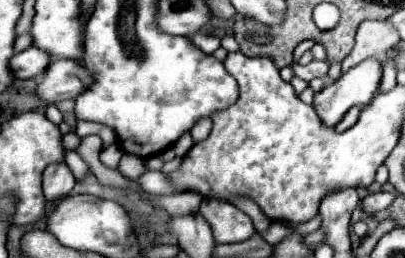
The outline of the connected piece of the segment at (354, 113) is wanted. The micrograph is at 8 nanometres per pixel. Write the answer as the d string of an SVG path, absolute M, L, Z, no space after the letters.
M353 107L353 109L349 109L349 111L345 113L345 117L343 117L343 119L341 119L341 121L335 125L335 129L337 129L337 131L347 131L347 129L349 129L349 127L351 127L351 125L357 121L357 117L359 117L359 111L361 111L359 107Z

